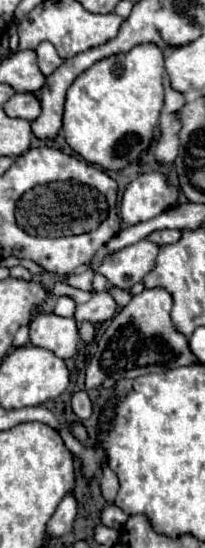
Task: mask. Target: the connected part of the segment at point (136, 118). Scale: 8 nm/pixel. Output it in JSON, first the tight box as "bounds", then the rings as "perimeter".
{"bounds":[63,44,165,170],"perimeter":[[[139,44],[129,52],[113,54],[97,60],[91,68],[75,78],[67,92],[65,114],[63,114],[63,134],[67,144],[79,152],[89,164],[97,164],[103,170],[119,170],[135,160],[143,150],[149,148],[153,138],[153,128],[159,122],[159,112],[163,106],[163,60],[165,52],[157,44]]]}

